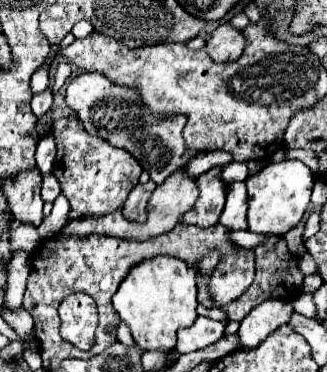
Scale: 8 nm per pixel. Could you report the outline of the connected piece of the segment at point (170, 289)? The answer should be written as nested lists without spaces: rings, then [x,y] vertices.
[[[156,256],[152,260],[140,262],[130,270],[128,278],[120,284],[112,298],[112,304],[124,324],[128,324],[132,338],[140,350],[164,350],[176,348],[176,332],[180,328],[192,326],[196,314],[196,270],[180,258]]]

